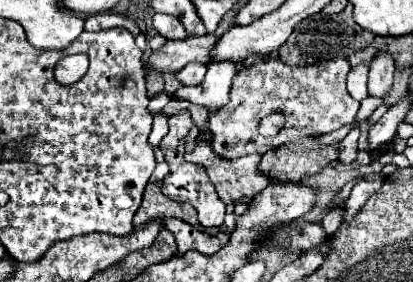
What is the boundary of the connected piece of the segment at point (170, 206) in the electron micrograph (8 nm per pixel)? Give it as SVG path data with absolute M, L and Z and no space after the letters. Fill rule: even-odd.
M148 183L146 191L144 191L144 199L142 205L138 209L138 213L134 215L134 225L142 227L148 221L154 219L168 219L168 217L178 217L182 221L186 221L188 225L202 229L202 225L196 219L196 209L190 203L178 203L168 199L162 191L160 191L160 183Z

